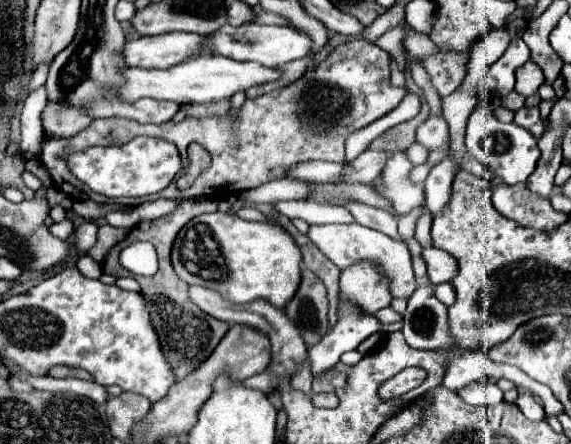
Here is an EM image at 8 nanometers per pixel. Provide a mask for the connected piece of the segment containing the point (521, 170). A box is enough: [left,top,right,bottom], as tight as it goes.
[465,98,541,184]

